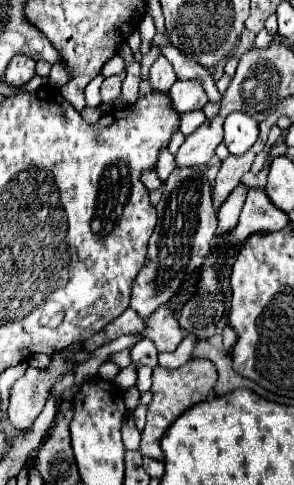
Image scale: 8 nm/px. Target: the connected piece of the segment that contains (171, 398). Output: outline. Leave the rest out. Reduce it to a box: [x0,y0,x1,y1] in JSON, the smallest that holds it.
[140,359,218,461]

